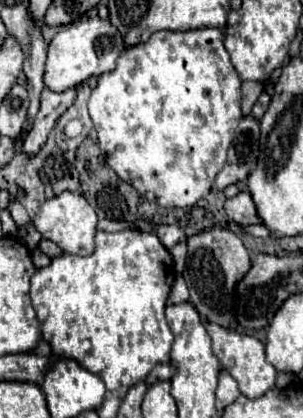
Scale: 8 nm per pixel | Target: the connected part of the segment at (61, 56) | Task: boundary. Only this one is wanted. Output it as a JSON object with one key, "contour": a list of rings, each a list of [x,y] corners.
{"contour":[[[98,16],[84,18],[80,22],[64,26],[48,46],[48,60],[46,60],[46,74],[44,84],[54,92],[64,92],[68,88],[78,86],[80,82],[112,72],[116,66],[118,56],[126,50],[122,34],[110,24],[110,20],[102,20]]]}

